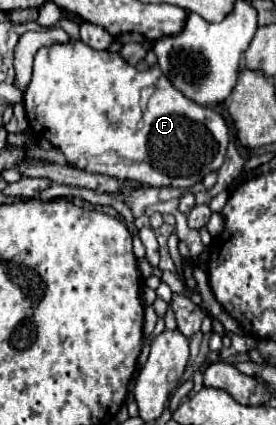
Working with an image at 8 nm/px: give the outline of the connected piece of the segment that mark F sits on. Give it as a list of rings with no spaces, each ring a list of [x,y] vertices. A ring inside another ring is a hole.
[[[84,42],[54,44],[40,48],[34,58],[32,82],[24,92],[24,106],[32,130],[56,148],[60,148],[66,160],[88,172],[114,176],[118,180],[134,180],[144,186],[154,188],[190,188],[200,182],[208,172],[218,170],[226,156],[226,146],[230,138],[228,124],[222,114],[198,106],[168,80],[160,78],[162,70],[158,64],[140,72],[134,66],[126,64],[120,54],[104,50],[92,50]],[[154,86],[156,92],[150,96],[146,112],[140,108],[140,90]]]

